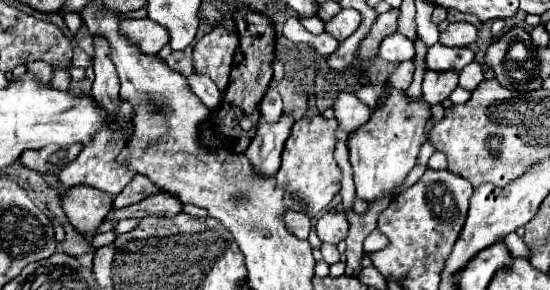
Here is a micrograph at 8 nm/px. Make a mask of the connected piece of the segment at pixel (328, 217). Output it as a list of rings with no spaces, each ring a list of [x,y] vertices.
[[[326,212],[316,222],[316,234],[322,242],[338,244],[338,242],[346,240],[348,226],[350,224],[342,212]]]

